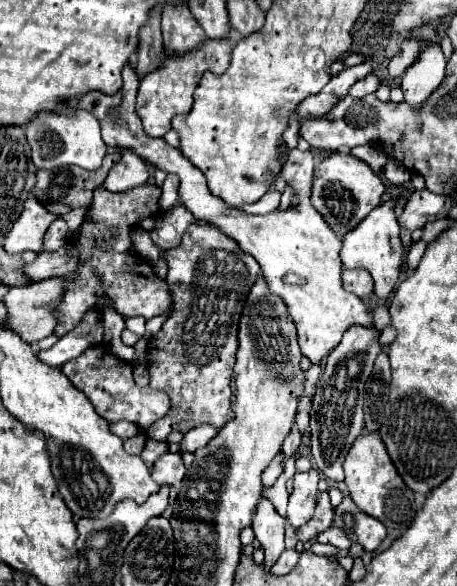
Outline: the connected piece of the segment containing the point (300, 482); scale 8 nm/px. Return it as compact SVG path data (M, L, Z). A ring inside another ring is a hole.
M316 469L310 471L296 471L294 475L294 491L288 501L286 519L288 523L298 531L304 523L310 521L314 507L316 507L316 495L318 495L318 481L320 475Z

